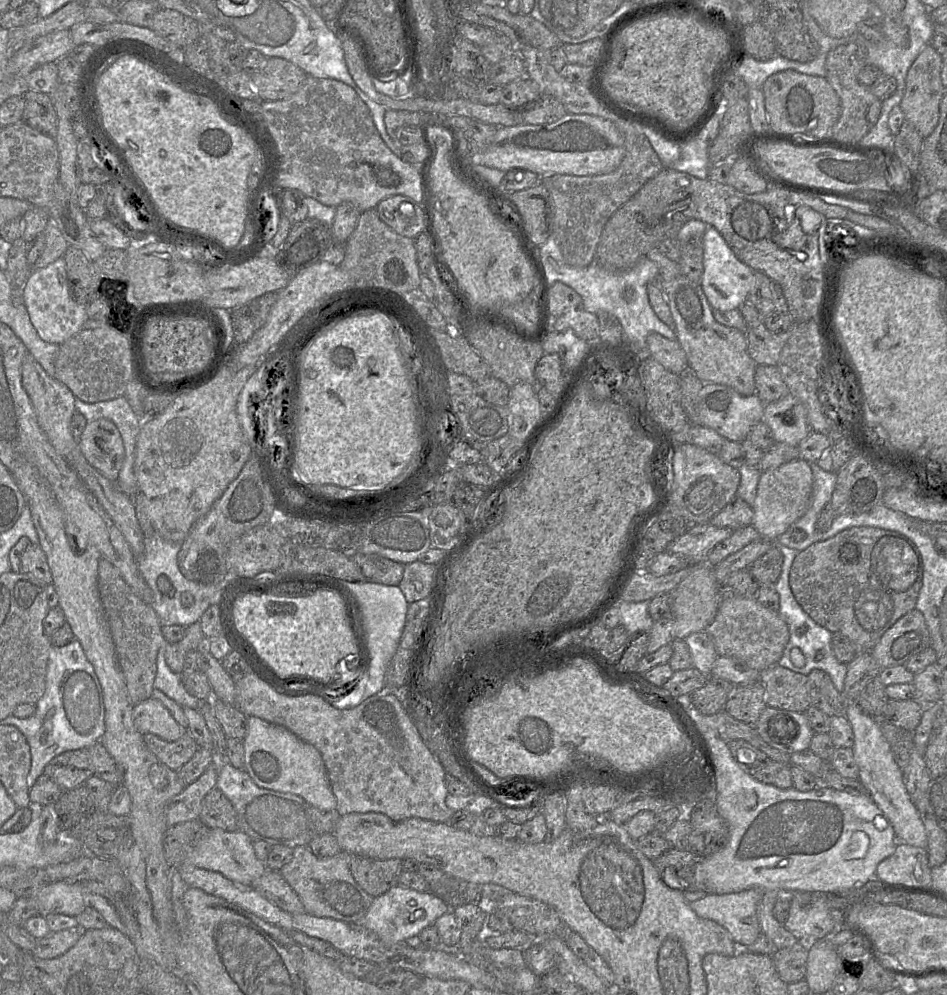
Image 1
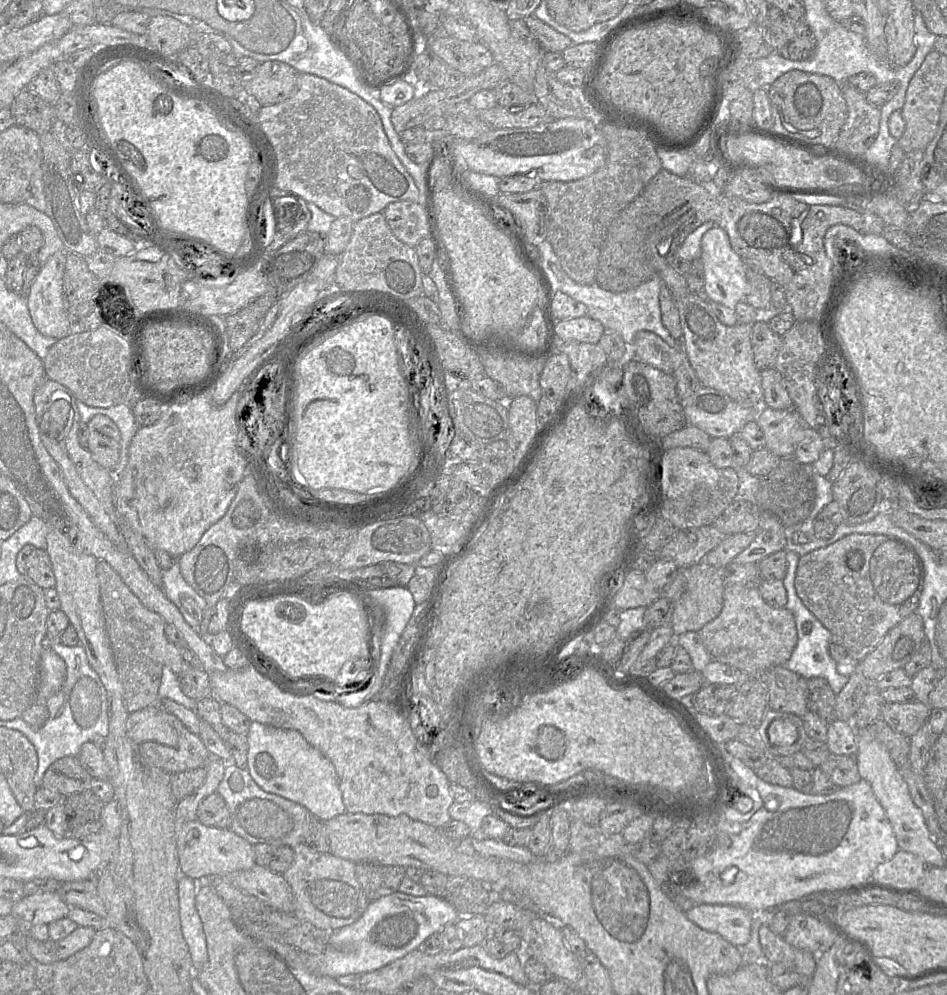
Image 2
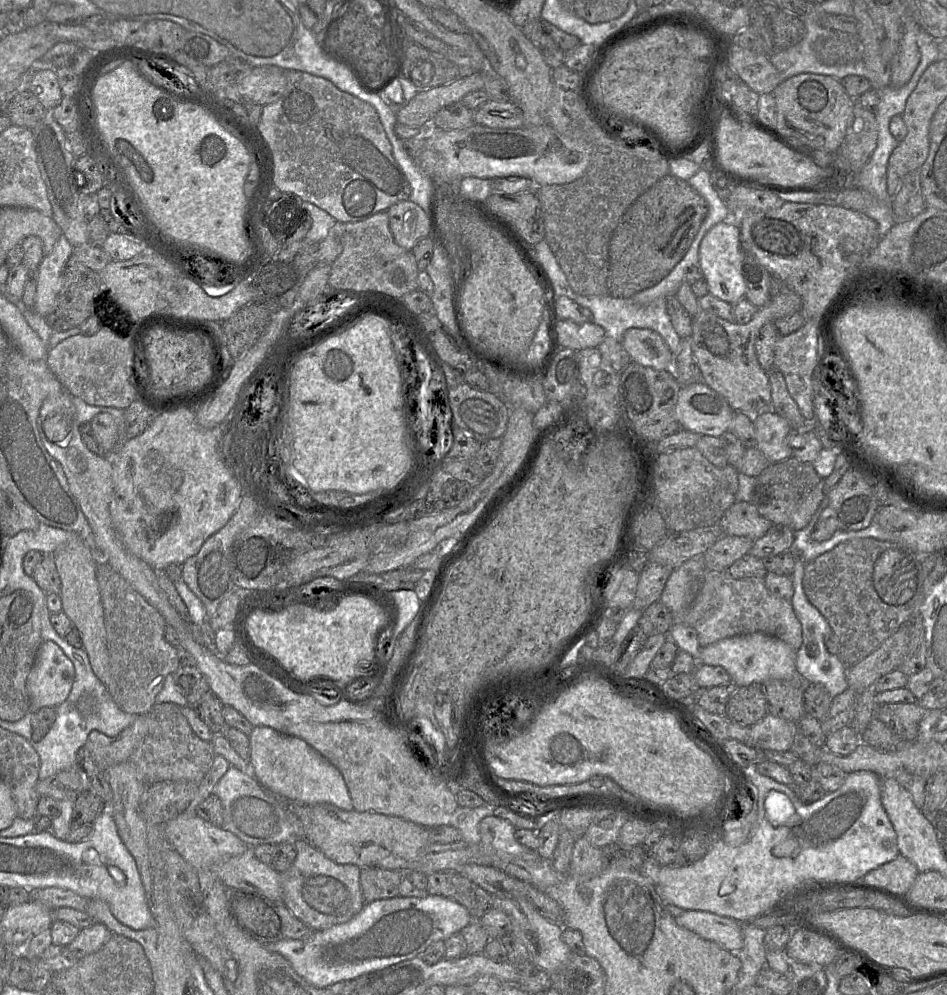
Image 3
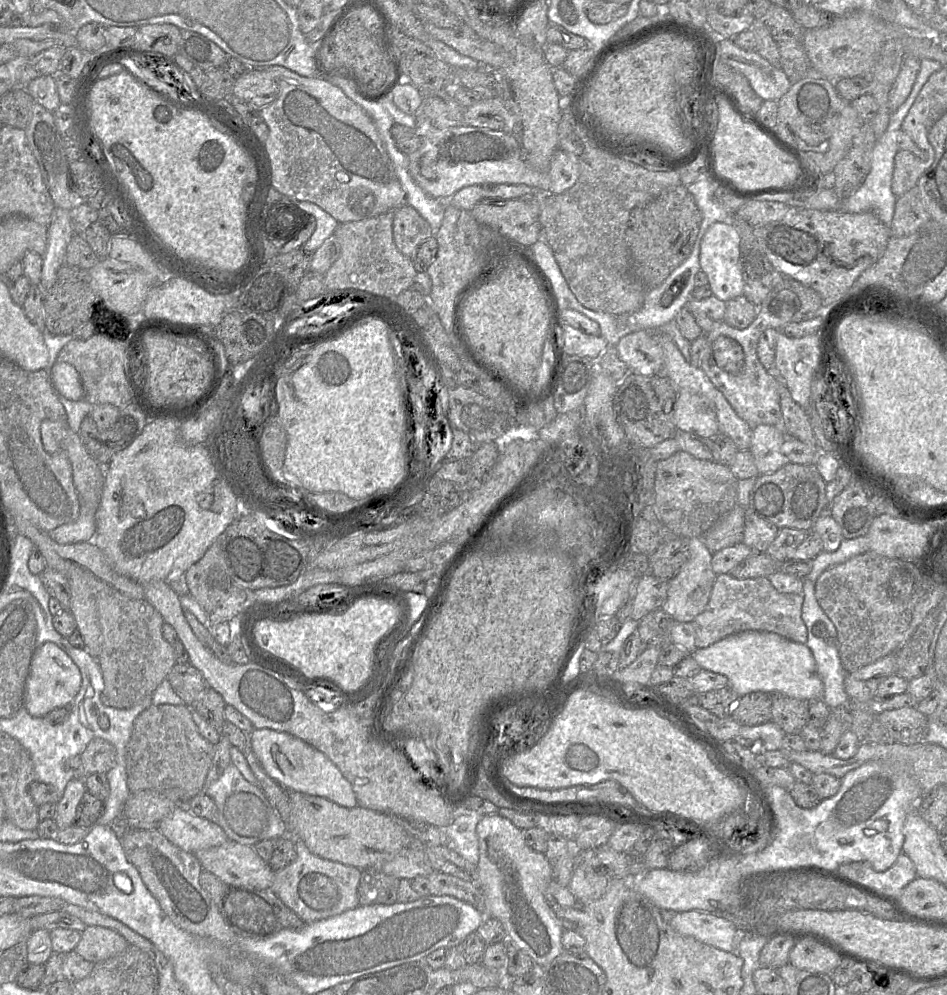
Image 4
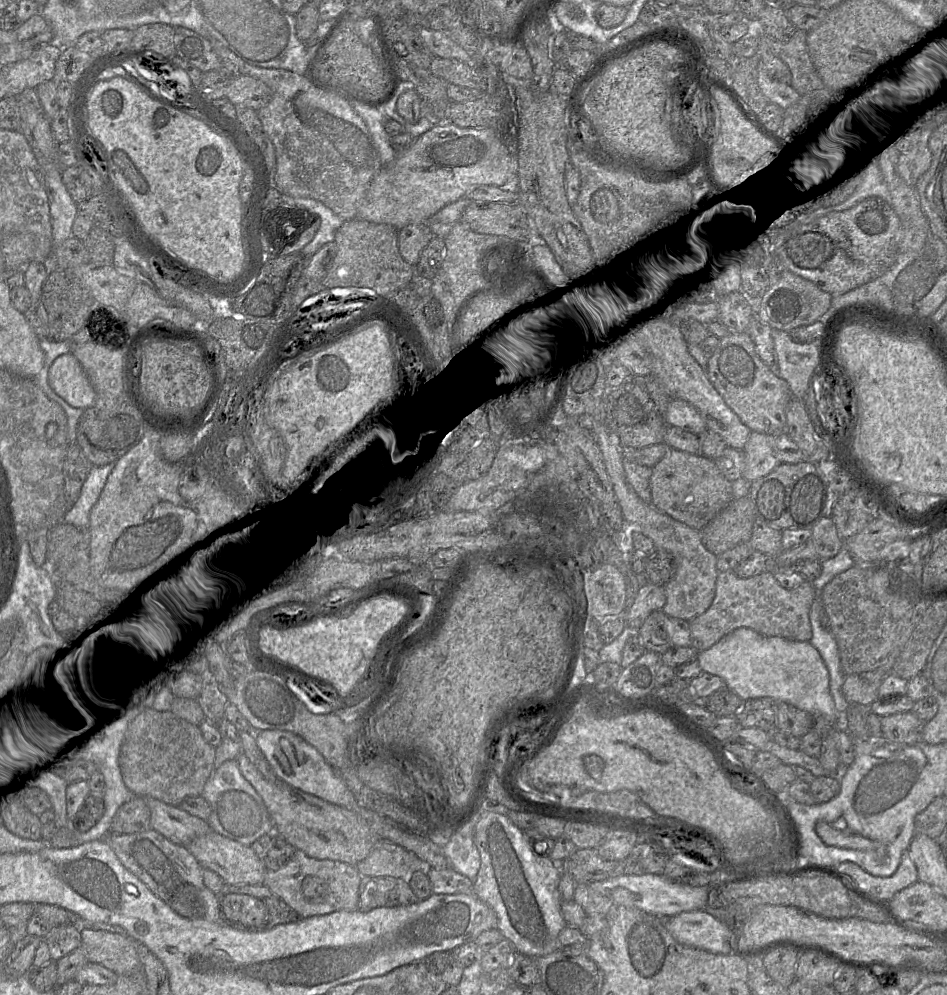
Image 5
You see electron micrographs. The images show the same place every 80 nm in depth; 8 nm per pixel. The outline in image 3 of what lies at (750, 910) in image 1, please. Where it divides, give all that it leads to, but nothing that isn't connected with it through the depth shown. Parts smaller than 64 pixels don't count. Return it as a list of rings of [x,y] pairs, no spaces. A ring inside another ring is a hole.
[[[688,910],[674,919],[678,925],[728,951],[740,951],[743,947],[744,923],[733,918],[707,911]]]

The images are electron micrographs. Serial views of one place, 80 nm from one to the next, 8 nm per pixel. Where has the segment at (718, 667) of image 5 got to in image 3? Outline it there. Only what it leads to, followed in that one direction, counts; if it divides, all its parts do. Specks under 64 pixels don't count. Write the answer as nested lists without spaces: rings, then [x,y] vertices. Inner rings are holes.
[[[762,633],[743,634],[725,638],[704,648],[700,647],[698,663],[724,668],[735,687],[763,685],[773,679],[799,680],[796,668],[797,651],[776,637]]]

